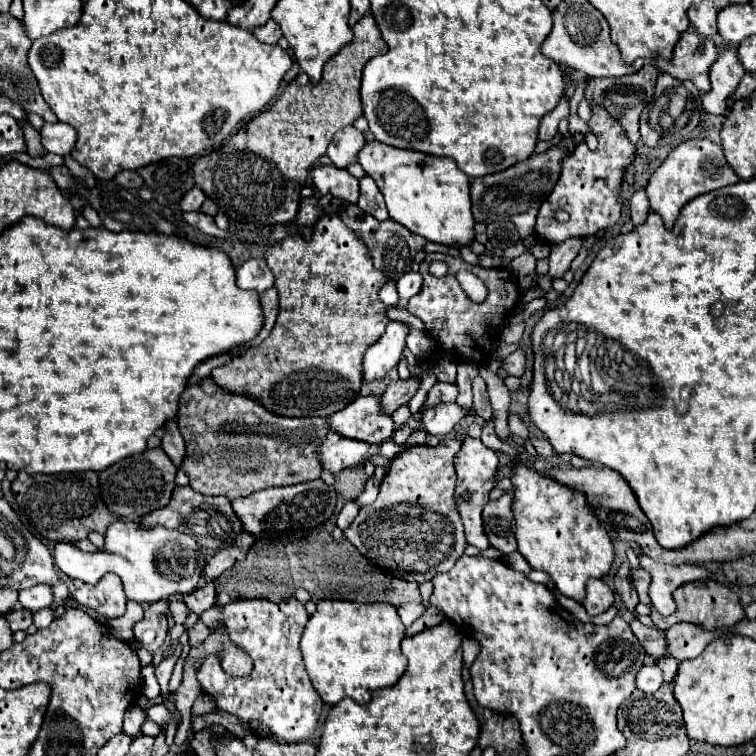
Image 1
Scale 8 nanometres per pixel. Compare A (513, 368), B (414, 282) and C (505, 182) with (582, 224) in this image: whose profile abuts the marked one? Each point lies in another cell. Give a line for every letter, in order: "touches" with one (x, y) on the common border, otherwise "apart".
A: apart
B: apart
C: touches (551, 190)

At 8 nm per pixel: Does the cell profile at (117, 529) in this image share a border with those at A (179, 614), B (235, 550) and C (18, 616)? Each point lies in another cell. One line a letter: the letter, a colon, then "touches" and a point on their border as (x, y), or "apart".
A: touches (175, 597)
B: touches (203, 570)
C: apart

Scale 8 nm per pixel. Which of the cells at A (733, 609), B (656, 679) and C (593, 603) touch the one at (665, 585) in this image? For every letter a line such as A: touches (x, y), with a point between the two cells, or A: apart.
A: touches (674, 599)
B: apart
C: apart

